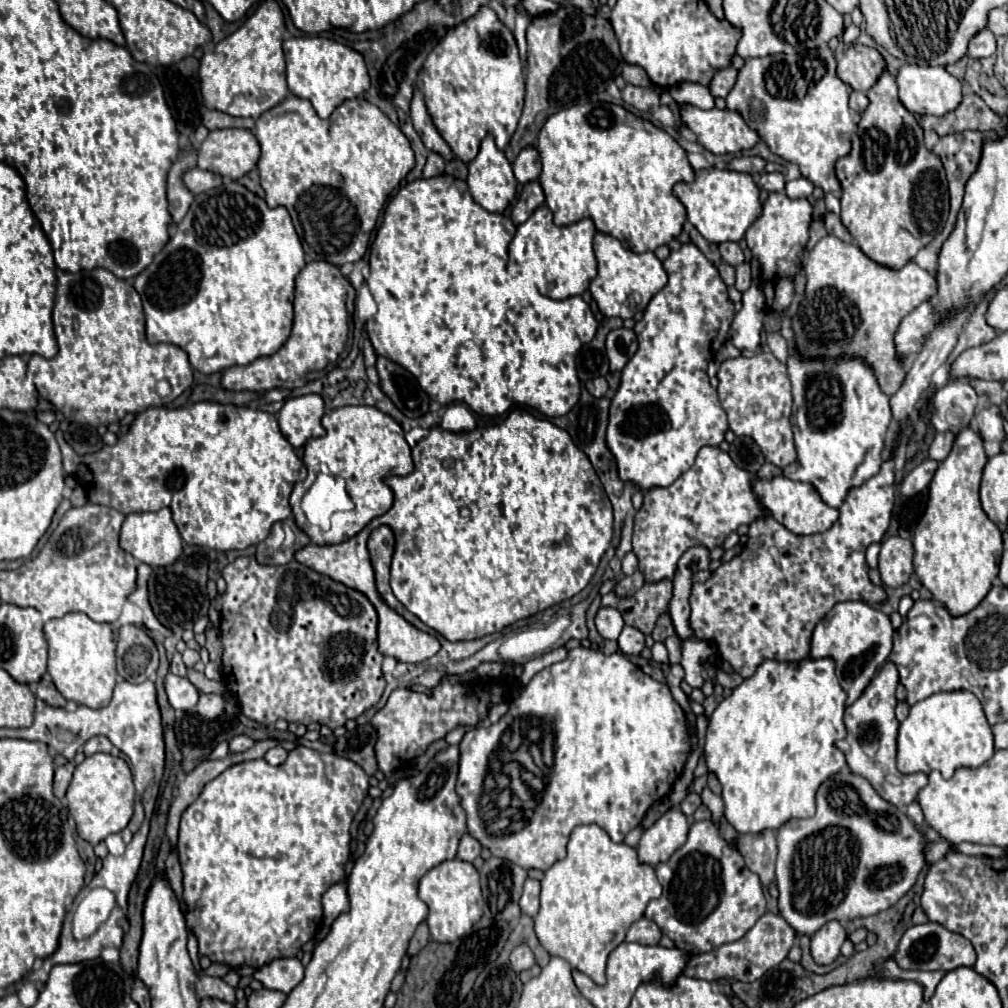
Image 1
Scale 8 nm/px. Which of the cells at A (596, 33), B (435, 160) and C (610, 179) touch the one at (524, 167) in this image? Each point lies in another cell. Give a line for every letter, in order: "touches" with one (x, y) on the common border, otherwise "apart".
A: touches (521, 150)
B: apart
C: touches (540, 161)

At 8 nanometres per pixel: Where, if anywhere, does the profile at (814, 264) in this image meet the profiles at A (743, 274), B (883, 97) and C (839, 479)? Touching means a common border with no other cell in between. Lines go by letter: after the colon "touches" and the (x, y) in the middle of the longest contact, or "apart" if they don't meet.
A: apart
B: touches (879, 262)
C: touches (854, 357)

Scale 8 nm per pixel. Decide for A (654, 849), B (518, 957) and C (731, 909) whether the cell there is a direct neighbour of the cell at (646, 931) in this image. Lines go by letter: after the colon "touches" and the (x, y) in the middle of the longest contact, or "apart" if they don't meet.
A: apart
B: apart
C: touches (655, 923)

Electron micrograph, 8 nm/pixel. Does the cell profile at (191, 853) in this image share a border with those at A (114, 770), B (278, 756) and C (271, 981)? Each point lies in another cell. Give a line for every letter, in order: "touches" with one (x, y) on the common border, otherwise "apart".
A: apart
B: touches (276, 764)
C: touches (277, 958)

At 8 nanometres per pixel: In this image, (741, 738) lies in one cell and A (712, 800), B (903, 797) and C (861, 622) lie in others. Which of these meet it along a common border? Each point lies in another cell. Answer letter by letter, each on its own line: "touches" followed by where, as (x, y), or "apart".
A: touches (723, 804)
B: touches (842, 738)
C: touches (835, 674)

